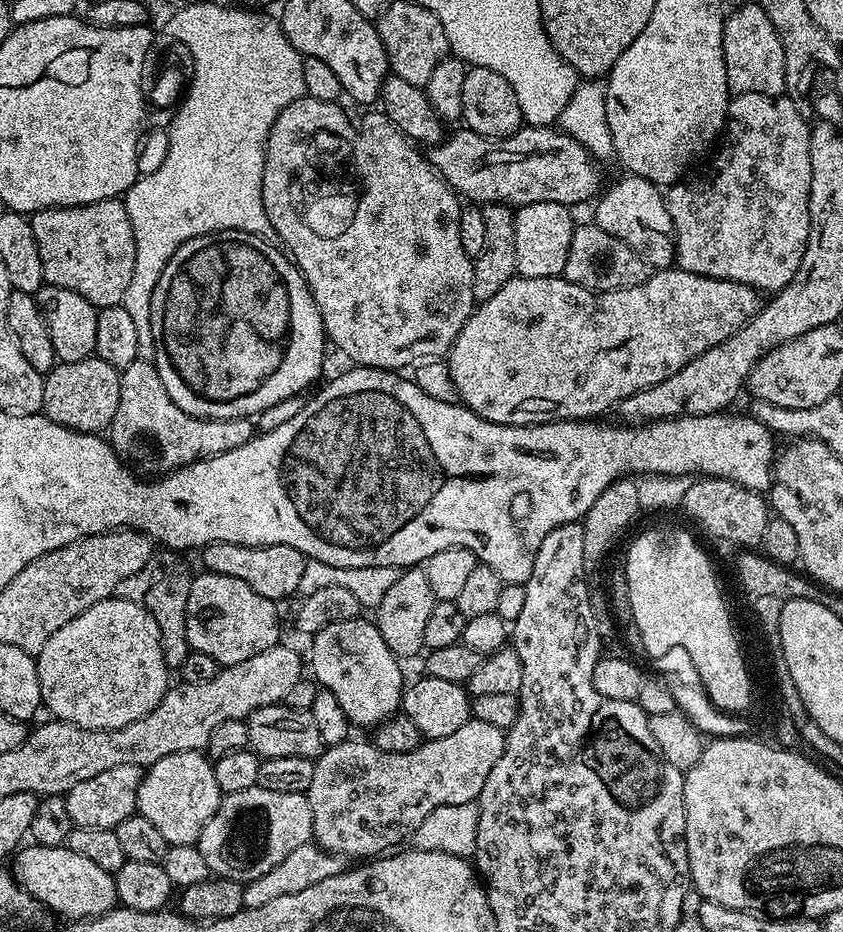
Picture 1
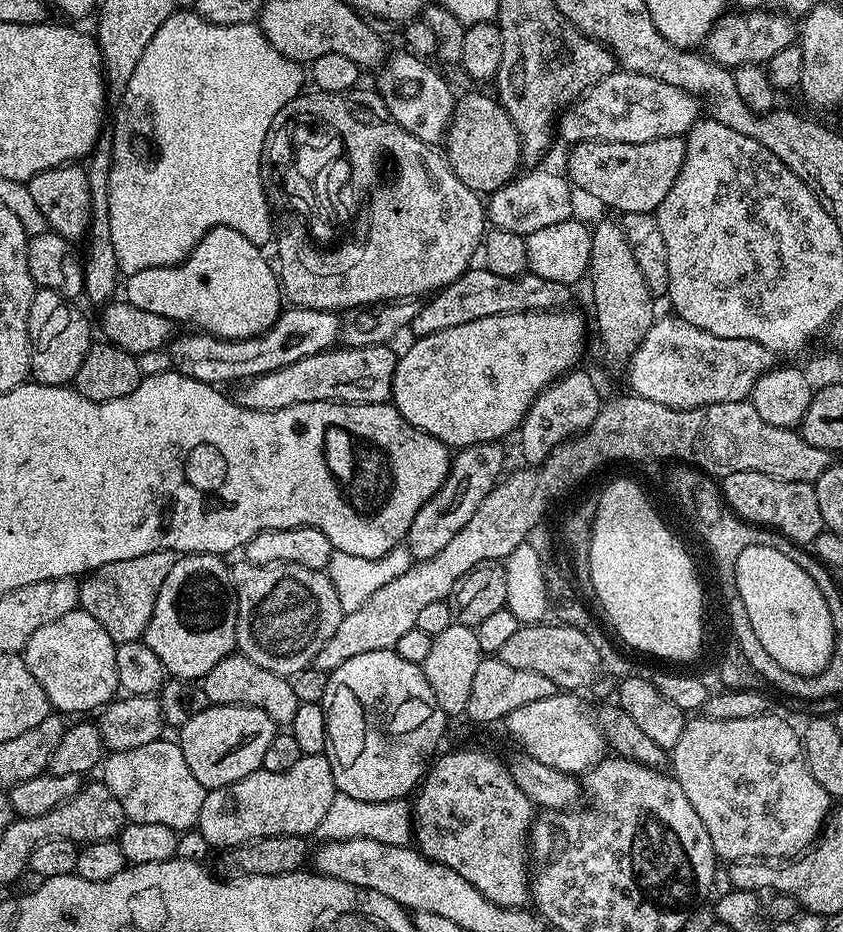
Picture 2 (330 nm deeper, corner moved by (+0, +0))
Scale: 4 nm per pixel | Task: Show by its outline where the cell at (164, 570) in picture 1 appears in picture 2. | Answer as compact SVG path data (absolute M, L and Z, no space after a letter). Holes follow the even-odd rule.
M158 550L154 554L141 554L138 558L126 558L126 562L110 562L96 568L79 581L79 607L90 614L90 618L95 618L117 644L141 639L150 614L154 614L158 590L162 590L162 582L166 582L166 574L170 574L170 566L174 566L177 559L177 553Z

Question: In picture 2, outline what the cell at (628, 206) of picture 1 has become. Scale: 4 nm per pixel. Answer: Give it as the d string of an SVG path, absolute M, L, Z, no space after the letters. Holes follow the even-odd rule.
M544 166L533 167L525 176L517 175L506 186L502 186L487 197L487 223L492 228L510 230L510 234L527 238L530 234L534 234L534 230L542 230L542 226L554 226L554 222L573 219L574 189L561 173L560 176L556 172L547 172Z

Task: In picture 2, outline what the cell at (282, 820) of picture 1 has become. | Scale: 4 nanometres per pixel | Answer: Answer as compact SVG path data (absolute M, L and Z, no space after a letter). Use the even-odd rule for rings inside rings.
M301 755L290 770L252 772L230 786L213 788L205 795L198 830L216 850L237 848L263 836L311 837L336 797L334 770L327 755Z

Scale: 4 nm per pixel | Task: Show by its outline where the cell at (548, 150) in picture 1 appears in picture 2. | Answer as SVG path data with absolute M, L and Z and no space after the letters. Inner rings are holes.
M678 136L658 138L650 142L602 142L591 140L571 145L568 156L567 179L573 189L593 196L600 204L613 208L617 214L626 212L655 213L656 208L670 194L678 170L686 154L684 140Z

